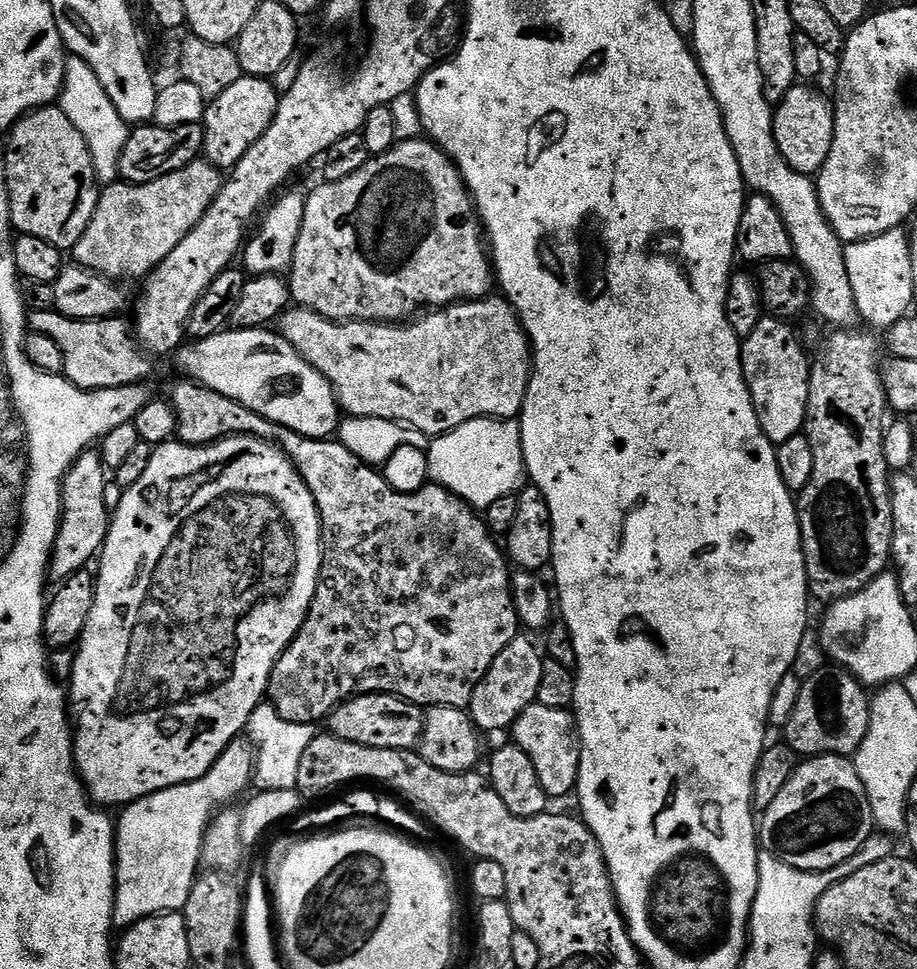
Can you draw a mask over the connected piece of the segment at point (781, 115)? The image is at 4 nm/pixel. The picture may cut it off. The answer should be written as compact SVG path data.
M795 86L789 89L785 96L775 105L772 117L772 137L776 140L775 151L783 163L789 164L795 172L800 172L804 176L811 177L819 173L820 167L824 165L825 158L829 154L832 145L832 134L834 132L834 122L832 121L833 109L816 92L811 92L811 87Z

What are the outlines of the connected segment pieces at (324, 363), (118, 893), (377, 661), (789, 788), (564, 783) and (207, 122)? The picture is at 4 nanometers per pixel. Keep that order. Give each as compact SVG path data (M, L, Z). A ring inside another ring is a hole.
M496 294L489 295L487 298L465 300L435 310L428 310L415 318L409 319L407 322L397 322L395 324L367 324L364 320L337 322L322 318L318 313L310 311L309 308L292 306L280 317L278 332L315 372L320 373L327 380L332 388L335 403L339 407L341 404L348 416L386 418L387 420L393 420L396 424L417 428L425 436L435 438L441 436L443 432L449 432L458 426L462 426L468 420L477 420L483 416L491 416L497 420L519 417L520 407L524 405L524 392L528 388L530 372L527 367L520 368L520 351L526 348L526 340L522 335L520 321L516 313L513 312L512 305Z
M237 738L228 745L228 749L221 754L214 762L214 766L208 771L202 778L198 778L194 782L186 782L185 784L179 784L178 786L170 786L166 790L158 790L154 794L150 794L146 798L138 798L133 804L127 805L123 809L124 812L114 824L114 831L116 834L116 847L114 849L114 859L116 861L116 882L114 885L114 891L112 893L112 922L117 929L123 930L125 928L131 928L132 925L138 923L140 920L145 920L148 916L158 916L161 914L180 914L183 913L186 902L190 898L190 890L193 884L198 879L198 873L196 873L196 864L198 868L200 850L204 845L204 832L208 829L209 824L212 823L212 817L217 812L227 809L231 800L236 800L243 794L247 788L250 788L252 784L252 774L254 771L254 752L251 747L243 739Z
M300 438L295 442L297 444L293 446L292 452L290 451L291 459L312 496L314 512L320 515L320 529L318 529L322 545L322 551L318 557L320 577L314 580L312 600L308 612L304 615L304 621L269 674L267 703L286 722L310 725L315 725L316 720L323 721L351 696L368 696L371 692L383 692L385 696L399 696L400 699L407 700L409 704L423 706L425 709L467 709L477 682L484 677L494 658L518 634L518 617L510 587L510 572L504 569L505 557L501 549L500 552L496 549L496 544L491 540L493 537L485 521L476 520L477 513L472 505L467 504L458 496L453 496L447 488L442 488L435 482L425 483L418 492L396 492L385 482L383 475L375 467L365 464L335 439L306 440Z
M813 756L805 759L803 762L797 763L796 768L792 771L792 777L786 782L786 786L782 786L782 790L778 794L778 798L774 798L774 802L770 802L770 806L763 809L761 818L758 820L758 844L767 855L778 858L786 866L797 868L801 874L808 872L828 872L831 868L836 868L839 864L844 864L860 847L863 846L864 840L860 837L860 804L856 801L856 795L859 797L862 792L862 785L858 774L856 773L855 763L851 759L843 756Z
M534 703L512 724L510 734L516 747L536 767L536 775L540 777L541 785L547 786L546 792L549 797L564 796L567 792L569 795L575 789L580 765L578 736L574 731L573 717L565 709L547 708ZM551 780L557 780L557 784L549 786Z
M245 76L236 79L222 94L211 97L210 103L205 107L202 127L204 129L203 159L212 165L213 169L231 170L234 165L266 134L270 122L280 104L280 96L276 85L271 79L263 76Z

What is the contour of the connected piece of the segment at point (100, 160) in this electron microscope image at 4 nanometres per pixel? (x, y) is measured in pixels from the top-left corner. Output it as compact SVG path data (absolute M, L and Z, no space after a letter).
M69 59L64 65L64 88L60 92L58 107L64 111L88 143L97 181L107 186L117 183L120 174L120 155L128 141L130 125L114 110L114 104L106 98L106 92L85 60Z

